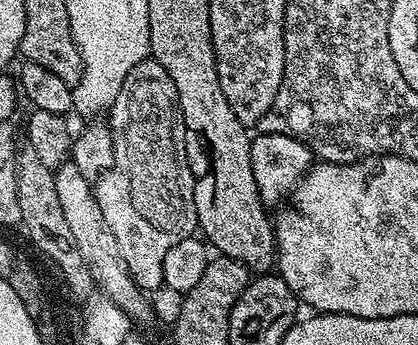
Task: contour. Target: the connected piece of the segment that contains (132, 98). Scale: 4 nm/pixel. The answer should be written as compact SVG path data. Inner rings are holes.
M150 57L147 58L145 62L137 65L133 69L133 73L129 73L129 77L125 77L125 85L121 85L121 93L117 93L117 101L110 108L109 117L111 117L111 119L109 118L111 135L115 138L115 164L111 171L106 171L94 184L95 200L101 205L101 213L107 219L107 223L111 226L111 232L115 234L117 241L121 245L121 253L125 253L127 260L133 264L135 283L139 286L140 291L152 293L151 291L155 291L158 287L162 288L164 286L163 270L165 269L165 253L169 253L169 249L173 249L173 245L177 245L177 241L185 241L186 239L192 238L196 234L199 226L197 209L195 208L195 180L197 175L196 172L191 172L191 163L187 160L187 139L189 140L189 132L183 125L183 114L179 111L175 82L171 80L169 73L165 73L165 69L161 69L159 63L156 63ZM131 179L139 179L140 185L143 186L143 215L139 212L138 205L135 204L135 187L131 184Z

